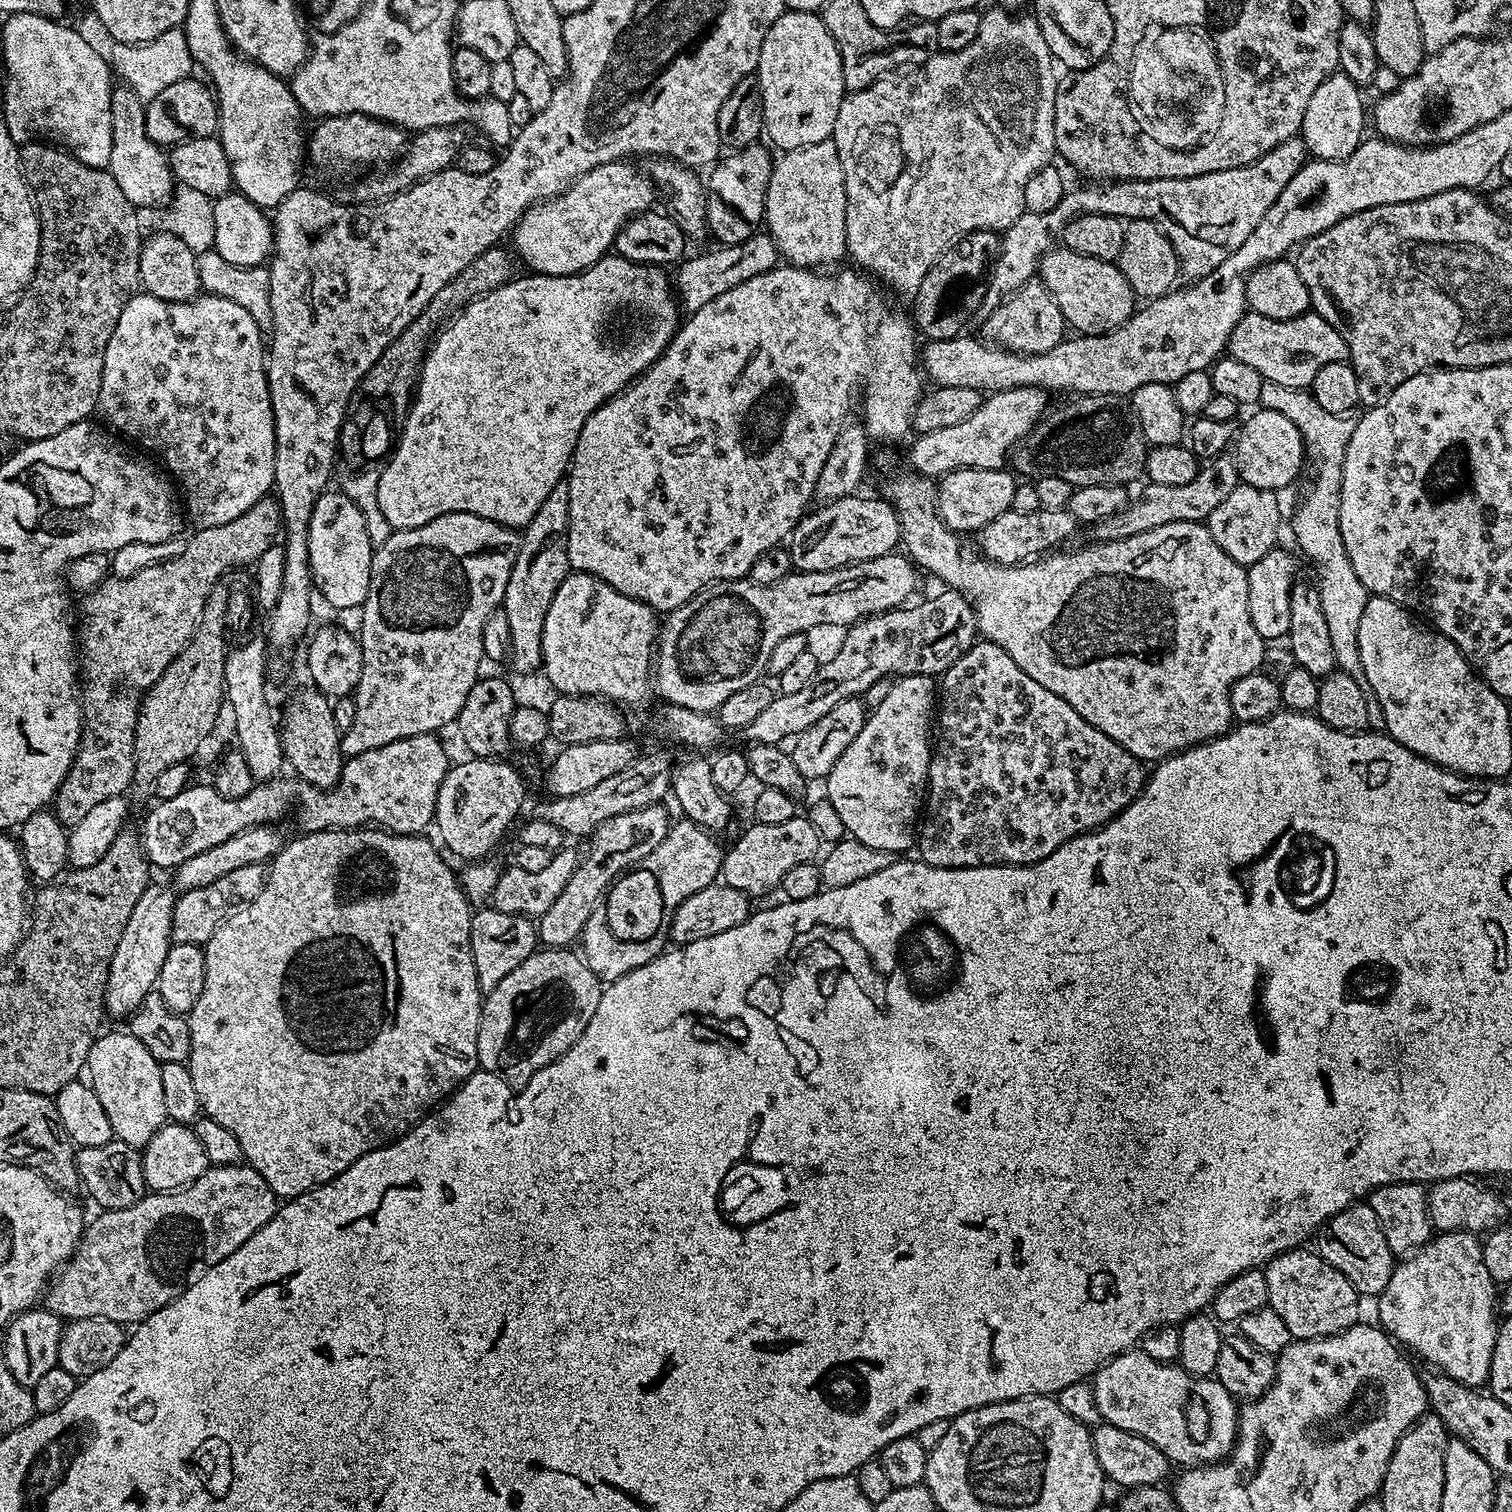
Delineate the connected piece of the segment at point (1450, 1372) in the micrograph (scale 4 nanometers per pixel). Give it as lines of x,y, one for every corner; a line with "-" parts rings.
1465,1230
1461,1231
1441,1231
1439,1234
1433,1235
1428,1243
1416,1249
1415,1252
1403,1253
1402,1258
1397,1259
1393,1268
1390,1270
1390,1280
1386,1286
1382,1286
1378,1297
1380,1303
1380,1320
1378,1319
1378,1327
1383,1332
1388,1333
1388,1337
1393,1342
1401,1342
1404,1340
1403,1347
1405,1349
1413,1348
1422,1359
1425,1365
1431,1366
1433,1369
1444,1372
1450,1378
1457,1380
1459,1384
1464,1384
1468,1388
1479,1389
1482,1384
1483,1377
1490,1370
1490,1362
1494,1354
1494,1342
1496,1341
1496,1330
1498,1327
1498,1315
1496,1316
1495,1308
1498,1308
1498,1286
1490,1278
1490,1273
1486,1270
1486,1262
1482,1262
1482,1250
1480,1249
1481,1241
1477,1239
1473,1233

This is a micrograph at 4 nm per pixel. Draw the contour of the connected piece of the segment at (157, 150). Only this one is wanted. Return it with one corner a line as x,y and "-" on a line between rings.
127,86
113,87
114,138
108,168
118,186
122,186
122,194
126,194
126,198
130,198
130,202
140,210
145,210
151,204
160,204
164,199
167,201
174,192
174,177
165,149
147,136
145,107
146,104
140,100
134,89

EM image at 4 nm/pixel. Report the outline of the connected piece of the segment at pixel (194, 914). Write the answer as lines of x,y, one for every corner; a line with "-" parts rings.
248,865
245,868
233,870
225,877
218,878
208,886
200,889
183,889
176,897
174,914
172,915
172,943
205,945
218,930
218,926
230,913
247,904
260,893
266,879
266,872
261,865

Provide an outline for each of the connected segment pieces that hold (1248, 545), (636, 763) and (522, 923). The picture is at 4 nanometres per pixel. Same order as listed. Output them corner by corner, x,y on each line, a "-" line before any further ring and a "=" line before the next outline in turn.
1243,482
1237,483
1234,490
1208,515
1206,527
1234,562
1245,566
1258,562
1266,553
1277,547
1276,535
1280,532
1280,500
1271,488
1259,488
=
656,752
653,756
644,756
641,755
639,758
633,760
630,766
626,766
626,770
618,770
618,774
610,774
610,778
605,778
604,781
598,782
598,786
592,787
591,790
582,790
582,794
574,794
573,796
557,796
551,802
553,804
546,804
544,802
538,803
532,810
530,810
531,817
542,818
552,820
554,823
557,824
561,828
561,830
567,834
569,837
572,836
584,836
587,837
589,834
595,832
596,827
602,822
606,822
610,818
614,818
619,812
627,812
634,808
644,808
646,805
653,803
654,798
660,798
660,795
663,792
667,793
670,788
670,768
668,772
668,756
664,752
=
484,906
472,914
472,957
481,993
492,992
504,979
515,973
526,958
538,948
538,928
529,917
503,913
493,906

